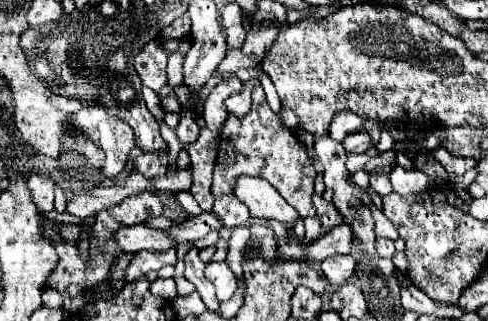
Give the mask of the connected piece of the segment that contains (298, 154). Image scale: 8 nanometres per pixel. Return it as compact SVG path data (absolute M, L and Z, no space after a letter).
M255 88L249 114L243 116L243 120L229 114L221 130L221 146L211 184L211 192L215 196L213 216L217 216L225 228L237 228L248 223L250 213L247 206L233 196L233 184L239 176L265 176L265 180L299 212L301 218L315 216L315 206L311 202L315 174L317 172L307 150L303 150L303 144L283 128L279 116L269 108L263 88Z

